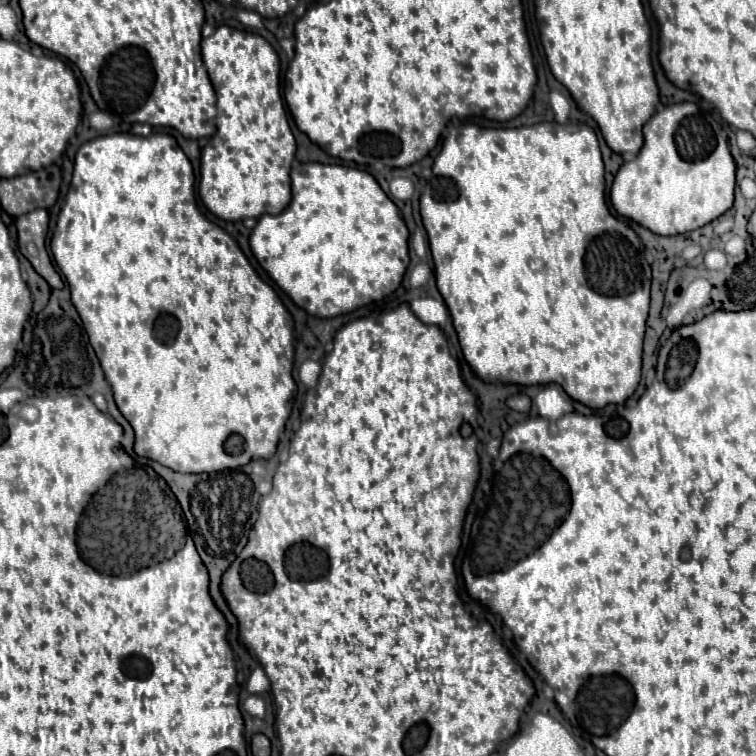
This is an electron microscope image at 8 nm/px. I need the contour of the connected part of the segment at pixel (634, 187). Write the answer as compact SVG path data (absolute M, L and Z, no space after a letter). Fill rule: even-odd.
M684 101L668 105L658 111L644 129L644 147L632 161L626 161L610 189L610 201L614 209L642 227L658 235L678 235L694 231L726 213L734 203L736 189L736 163L730 155L728 135L716 121L714 113L700 109L700 105Z

